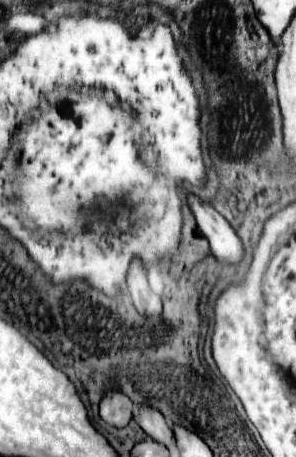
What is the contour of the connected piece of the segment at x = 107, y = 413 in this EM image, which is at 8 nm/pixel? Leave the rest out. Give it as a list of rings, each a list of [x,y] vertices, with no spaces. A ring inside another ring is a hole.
[[[111,392],[101,400],[99,416],[113,428],[125,428],[133,420],[133,402],[125,394]]]

